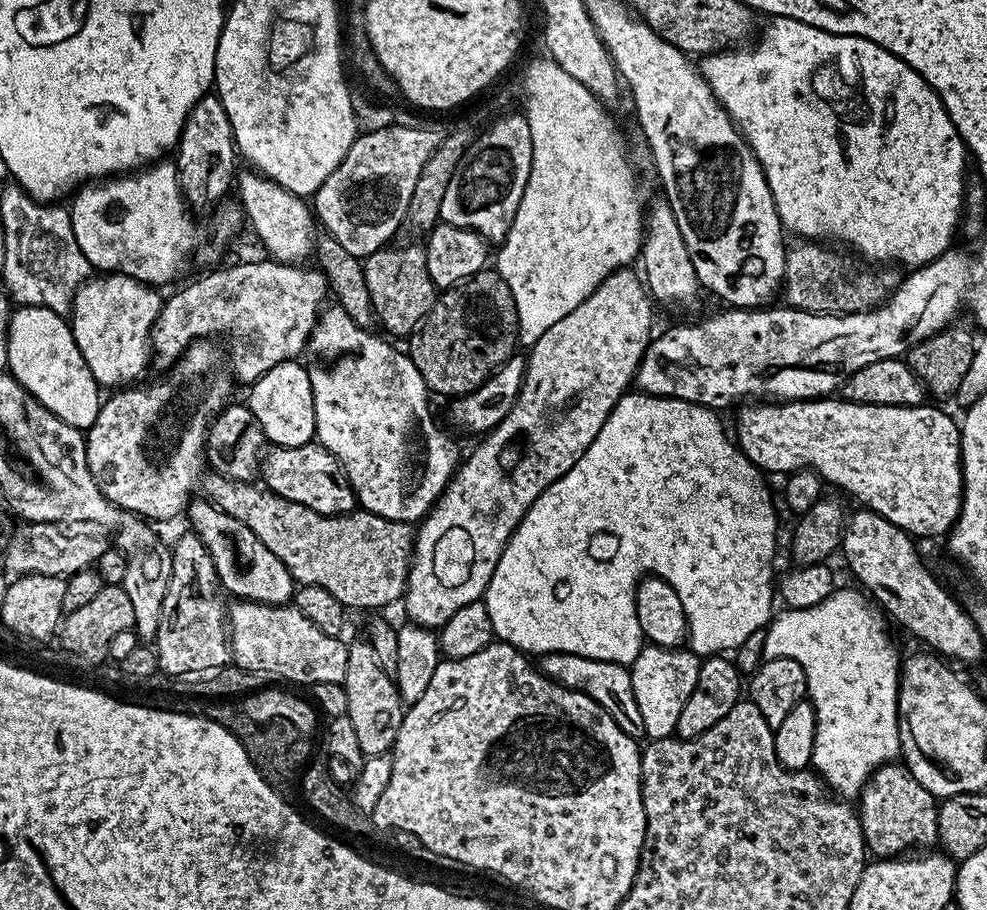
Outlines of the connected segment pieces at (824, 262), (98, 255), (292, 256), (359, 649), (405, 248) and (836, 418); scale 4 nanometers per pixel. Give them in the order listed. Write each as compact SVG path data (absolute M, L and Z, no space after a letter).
M796 242L787 249L788 257L784 267L784 282L782 296L785 296L787 307L801 308L807 312L834 312L843 314L846 312L870 312L880 307L885 300L895 291L902 276L895 267L873 266L865 262L859 255L849 254L847 251L835 252L835 247L825 246L820 242Z
M156 162L135 174L121 174L81 187L71 197L70 211L74 237L93 269L104 274L120 272L146 284L168 284L188 268L192 251L200 244L200 232L192 221L193 213L180 193L175 163Z
M255 170L241 171L238 176L238 189L240 188L239 207L243 215L252 223L258 239L264 243L269 257L280 261L281 264L296 264L313 255L314 252L314 212L308 208L303 199L294 195L290 190L278 186L272 180L267 180Z
M360 638L348 644L346 678L343 685L346 690L348 717L350 722L354 722L358 746L362 746L365 757L391 753L398 738L398 726L402 726L406 705L396 689L395 679L389 672L382 670L378 658L374 658L374 650L368 645L367 639Z
M423 243L404 244L401 248L392 247L382 247L363 261L366 290L370 292L370 302L376 315L375 323L381 324L389 337L407 338L434 306L438 289L426 266L428 250Z
M843 398L752 402L739 409L741 412L736 416L735 439L740 451L765 473L791 474L811 468L820 475L821 480L829 485L837 484L842 491L857 496L865 509L894 522L894 526L903 532L916 538L943 537L952 531L952 525L960 513L960 501L964 498L964 475L960 469L960 424L952 421L942 409L928 407L927 403L915 406L851 404Z

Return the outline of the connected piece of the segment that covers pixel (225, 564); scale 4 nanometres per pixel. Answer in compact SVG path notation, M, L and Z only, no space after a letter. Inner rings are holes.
M189 499L185 505L184 516L192 526L193 535L199 537L206 546L214 562L220 586L240 600L258 601L260 604L289 603L293 599L296 583L285 563L275 557L245 523L231 518L211 502L206 504L206 512L198 514L198 504L195 500Z

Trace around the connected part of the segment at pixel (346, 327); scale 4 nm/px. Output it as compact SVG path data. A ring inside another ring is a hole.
M339 306L331 307L325 307L320 315L316 317L316 325L312 328L311 334L308 335L308 347L306 349L306 357L308 356L306 367L310 374L310 386L314 390L315 439L323 448L330 450L338 458L338 462L343 466L345 474L348 475L348 481L352 483L352 489L356 491L357 505L363 511L373 512L382 518L390 518L407 524L419 522L435 508L436 499L442 495L444 487L452 480L453 474L461 463L462 452L456 449L455 442L432 421L432 412L428 409L430 389L426 386L422 374L418 374L418 366L414 366L414 362L408 357L407 351L400 350L400 352L396 352L394 345L387 344L387 342L392 342L385 339L383 335L380 335L381 337L375 336L375 331L355 324L350 318L350 314L346 314Z

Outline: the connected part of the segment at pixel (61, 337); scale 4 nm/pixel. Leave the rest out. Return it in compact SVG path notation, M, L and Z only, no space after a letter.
M19 305L8 324L7 358L9 373L56 417L81 430L91 428L100 413L100 385L74 342L69 321L61 313L46 306Z

